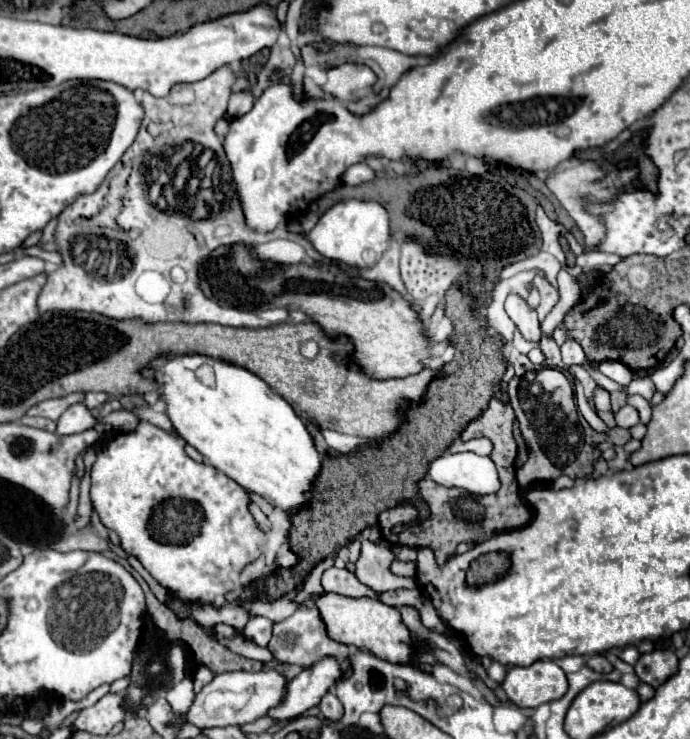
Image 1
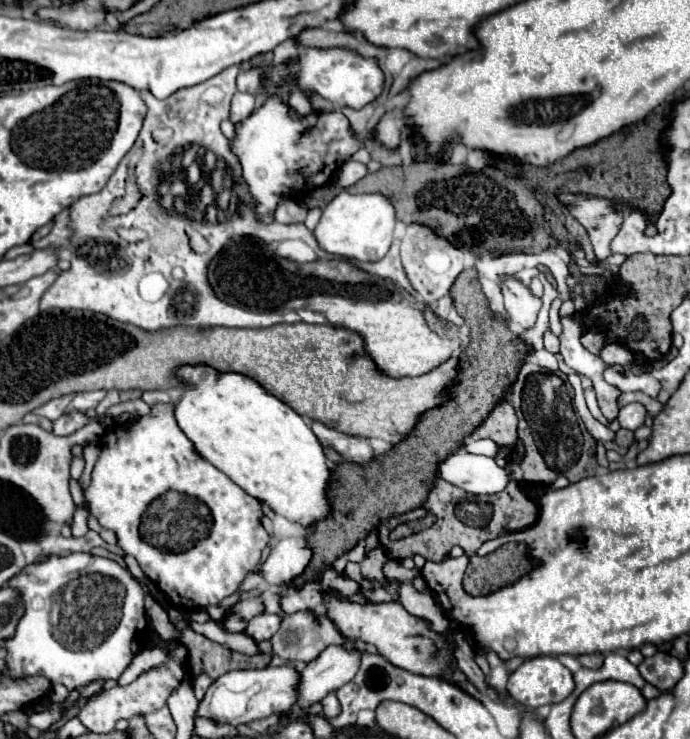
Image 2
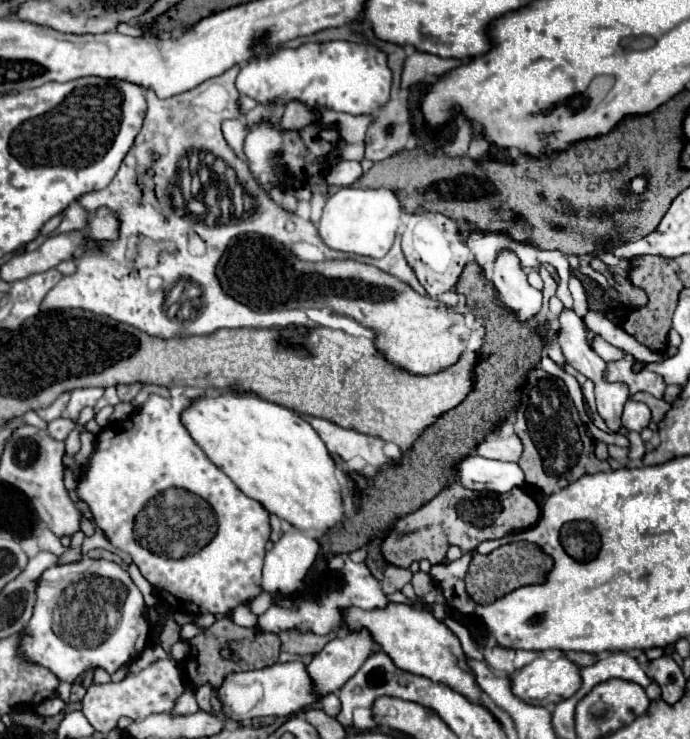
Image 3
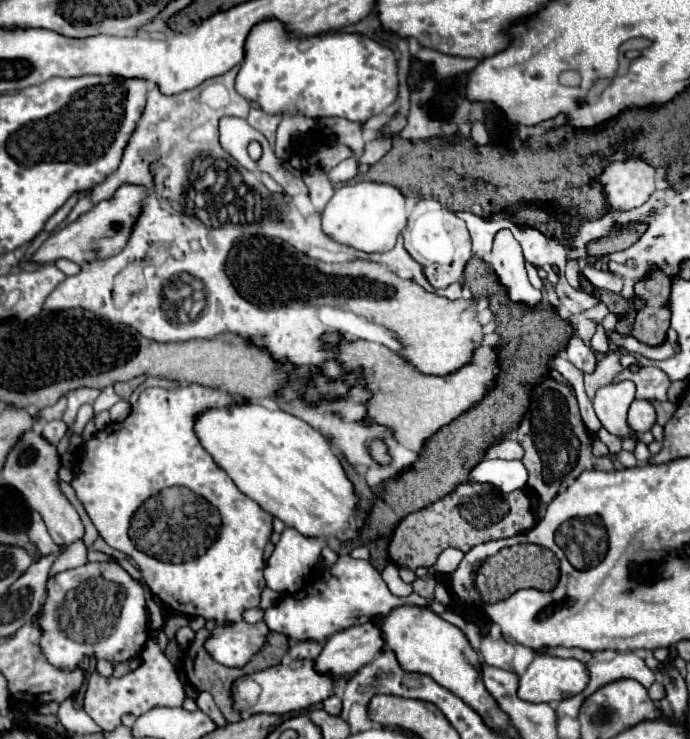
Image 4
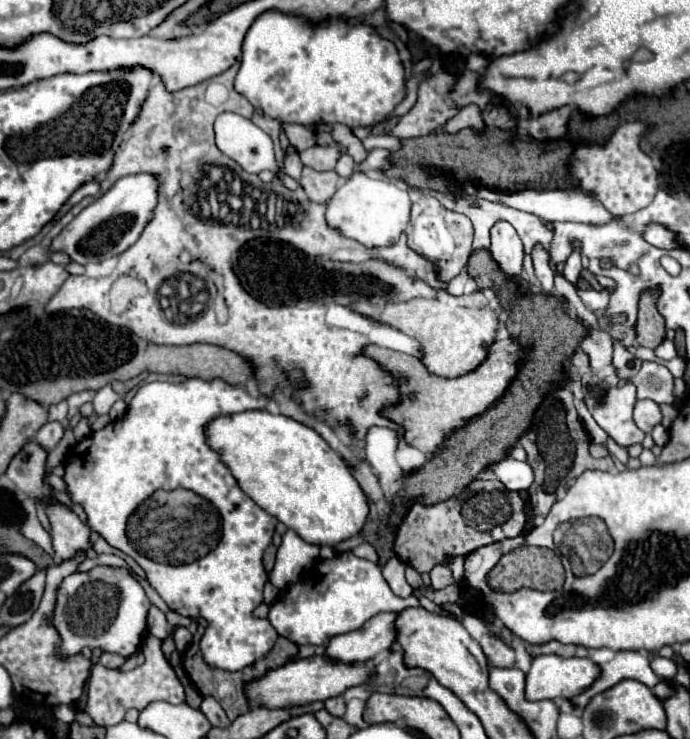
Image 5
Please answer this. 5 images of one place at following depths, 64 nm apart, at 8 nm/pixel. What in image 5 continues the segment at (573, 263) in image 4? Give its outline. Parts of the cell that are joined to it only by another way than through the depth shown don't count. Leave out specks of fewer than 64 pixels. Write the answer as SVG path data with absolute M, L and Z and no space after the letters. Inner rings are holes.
M572 242L572 254L570 258L566 260L566 266L562 270L562 274L572 282L576 284L578 276L580 276L580 270L582 270L582 252L580 252L580 242Z

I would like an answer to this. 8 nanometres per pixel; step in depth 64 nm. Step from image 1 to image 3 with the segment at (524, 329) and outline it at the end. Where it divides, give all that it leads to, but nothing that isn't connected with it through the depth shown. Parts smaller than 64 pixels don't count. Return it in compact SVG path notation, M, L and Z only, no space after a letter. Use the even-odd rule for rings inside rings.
M502 248L494 260L494 274L492 282L502 298L502 302L512 308L518 320L532 320L536 312L542 308L542 292L532 288L528 284L526 272L520 266L520 258L508 250Z

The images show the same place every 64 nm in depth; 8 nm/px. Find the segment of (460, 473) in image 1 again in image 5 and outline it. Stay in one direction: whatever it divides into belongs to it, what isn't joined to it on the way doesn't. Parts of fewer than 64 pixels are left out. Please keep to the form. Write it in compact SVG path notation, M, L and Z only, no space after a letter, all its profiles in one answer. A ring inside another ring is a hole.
M506 458L490 466L490 472L508 488L508 490L528 490L534 482L534 468L528 462Z

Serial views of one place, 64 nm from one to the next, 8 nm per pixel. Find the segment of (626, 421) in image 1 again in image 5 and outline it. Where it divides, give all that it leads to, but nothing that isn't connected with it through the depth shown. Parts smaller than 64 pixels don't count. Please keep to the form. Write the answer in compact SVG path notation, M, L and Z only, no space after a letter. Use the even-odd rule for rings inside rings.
M636 400L634 420L636 420L636 426L638 426L642 432L650 434L652 428L662 422L660 404L656 404L654 400Z

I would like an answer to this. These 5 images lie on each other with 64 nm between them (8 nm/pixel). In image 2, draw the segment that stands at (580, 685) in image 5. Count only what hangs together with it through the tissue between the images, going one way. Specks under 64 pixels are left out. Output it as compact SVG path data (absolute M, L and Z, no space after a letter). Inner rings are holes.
M554 655L536 656L536 658L530 658L526 660L518 670L514 670L510 674L510 680L508 680L508 694L520 702L522 706L526 708L532 708L536 710L538 706L544 706L544 704L556 704L564 698L568 698L574 690L574 676L572 672L556 658Z

